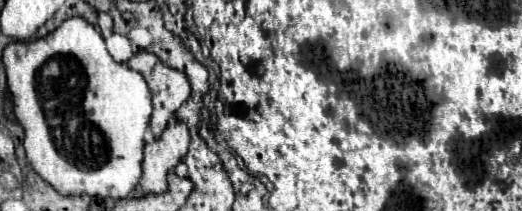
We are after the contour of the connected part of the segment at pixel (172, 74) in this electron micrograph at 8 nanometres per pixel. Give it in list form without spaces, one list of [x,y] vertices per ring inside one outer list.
[[[138,51],[130,61],[128,67],[144,75],[150,91],[152,91],[152,119],[150,129],[154,137],[162,135],[170,117],[178,111],[178,107],[190,97],[190,81],[182,71],[166,67],[154,53]]]

